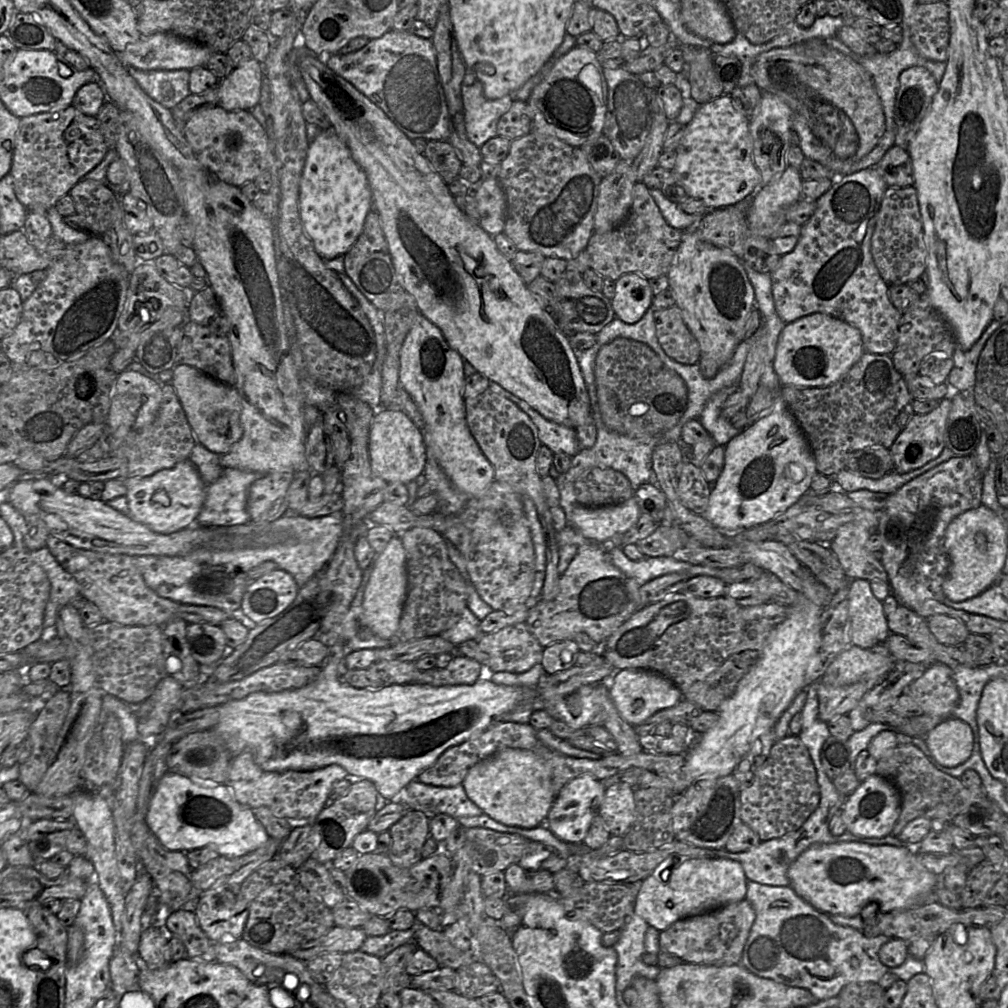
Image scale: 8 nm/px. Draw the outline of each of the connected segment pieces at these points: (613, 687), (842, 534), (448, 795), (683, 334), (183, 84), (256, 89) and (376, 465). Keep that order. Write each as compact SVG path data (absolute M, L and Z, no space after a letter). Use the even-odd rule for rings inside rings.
M642 669L615 671L609 679L609 693L621 716L634 727L656 712L675 706L683 697L680 689L670 679Z
M849 522L842 525L833 540L825 545L828 545L830 550L835 554L848 579L882 580L888 583L888 575L882 564L866 547L867 539L871 532L876 531L871 531L869 528L858 523Z
M413 780L405 787L401 800L410 809L424 812L429 816L443 813L458 819L480 816L484 813L468 798L463 784L443 787Z
M677 305L656 309L654 320L658 342L668 357L687 365L699 362L700 346L686 326Z
M129 66L127 71L151 99L169 110L190 94L190 70L141 70Z
M250 58L230 73L226 78L219 80L218 105L226 111L249 111L255 107L261 96L261 85L263 79L262 65L256 59Z
M375 411L369 430L368 452L372 471L387 483L401 482L407 485L423 473L427 461L422 432L403 411Z

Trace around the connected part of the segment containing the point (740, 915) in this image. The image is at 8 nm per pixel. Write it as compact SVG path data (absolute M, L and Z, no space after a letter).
M748 900L728 904L715 911L685 918L660 932L660 948L674 954L684 963L728 966L741 963L742 952L756 914Z

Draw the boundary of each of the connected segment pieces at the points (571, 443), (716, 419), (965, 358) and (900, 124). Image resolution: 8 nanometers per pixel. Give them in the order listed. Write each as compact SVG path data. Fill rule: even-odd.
M490 382L488 388L512 402L524 411L538 429L538 436L542 445L546 445L554 453L566 453L573 457L580 450L575 429L568 428L543 417L524 400L508 392L495 382Z
M733 385L717 391L710 397L699 416L698 420L713 437L716 445L727 445L732 438L740 433L740 430L733 427L730 420L723 418L721 413L726 399L737 390L739 390L739 385Z
M993 319L971 349L965 351L956 345L953 368L946 381L950 389L969 393L973 390L976 384L976 369L981 351L988 339L1000 327L1001 324Z
M912 66L901 72L894 107L896 146L906 148L913 139L938 88L939 83L923 66Z

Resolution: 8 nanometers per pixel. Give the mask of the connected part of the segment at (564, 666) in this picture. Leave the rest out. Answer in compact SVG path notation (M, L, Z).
M573 639L552 643L543 649L541 665L545 674L565 671L576 664L580 650Z

